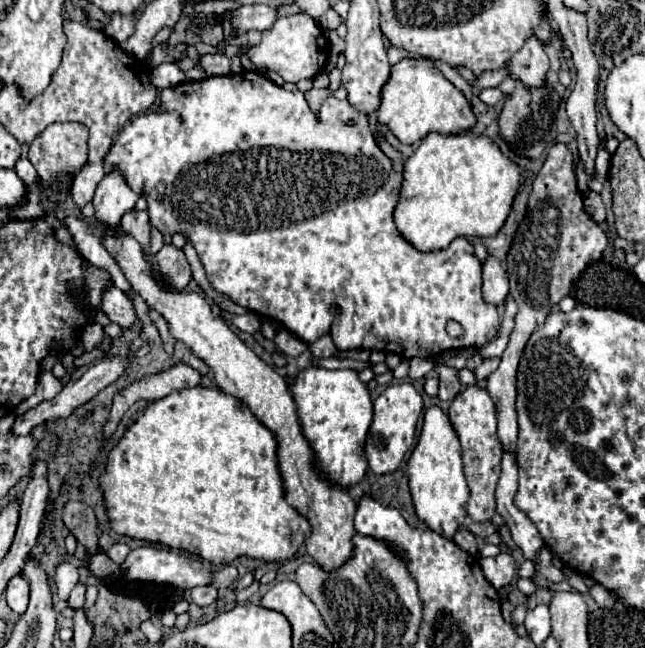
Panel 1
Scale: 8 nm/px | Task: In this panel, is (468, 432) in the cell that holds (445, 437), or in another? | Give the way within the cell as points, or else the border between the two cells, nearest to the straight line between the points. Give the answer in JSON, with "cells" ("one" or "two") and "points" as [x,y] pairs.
{"cells":"two","points":[[446,409],[450,422],[453,424],[454,430],[457,432],[461,442],[464,472],[470,491],[470,497],[466,504],[467,514]]}

